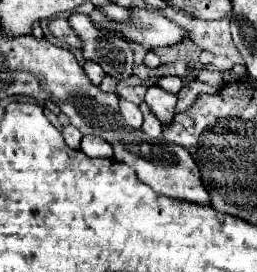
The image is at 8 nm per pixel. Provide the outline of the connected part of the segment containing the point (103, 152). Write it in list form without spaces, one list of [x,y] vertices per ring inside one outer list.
[[[84,136],[80,150],[90,158],[112,158],[112,146],[100,136]]]

